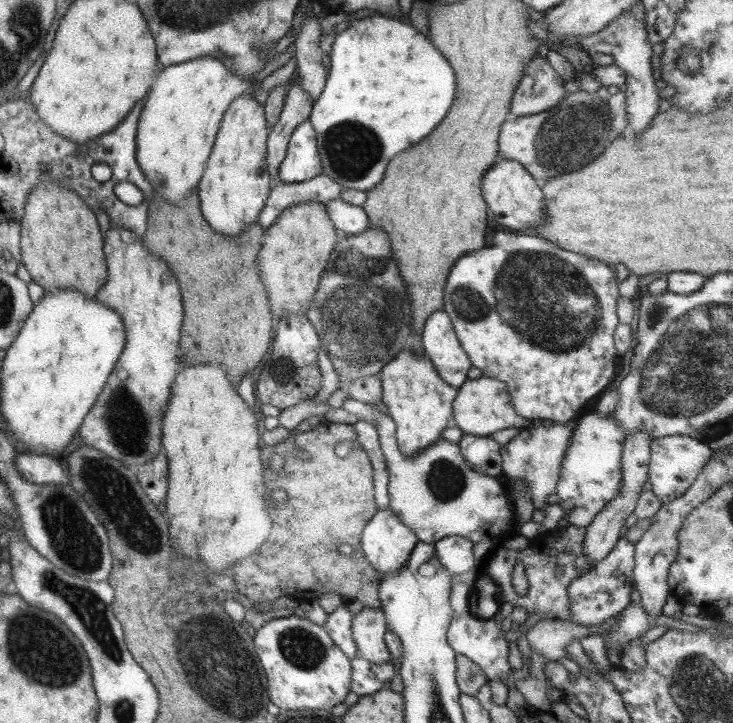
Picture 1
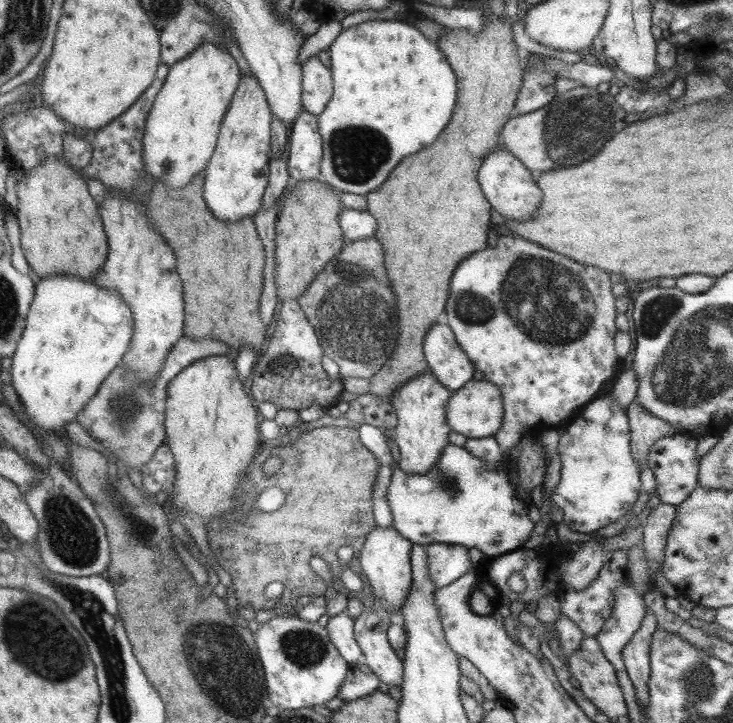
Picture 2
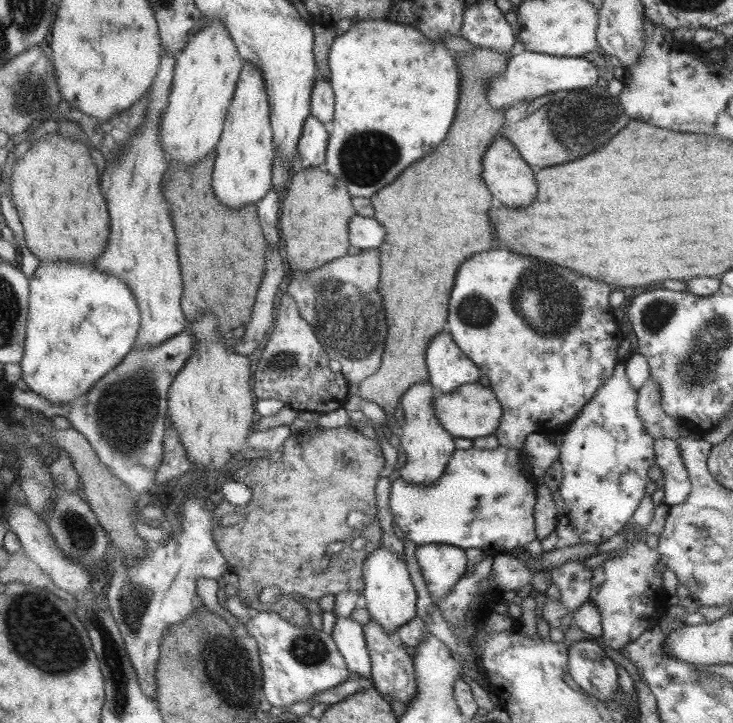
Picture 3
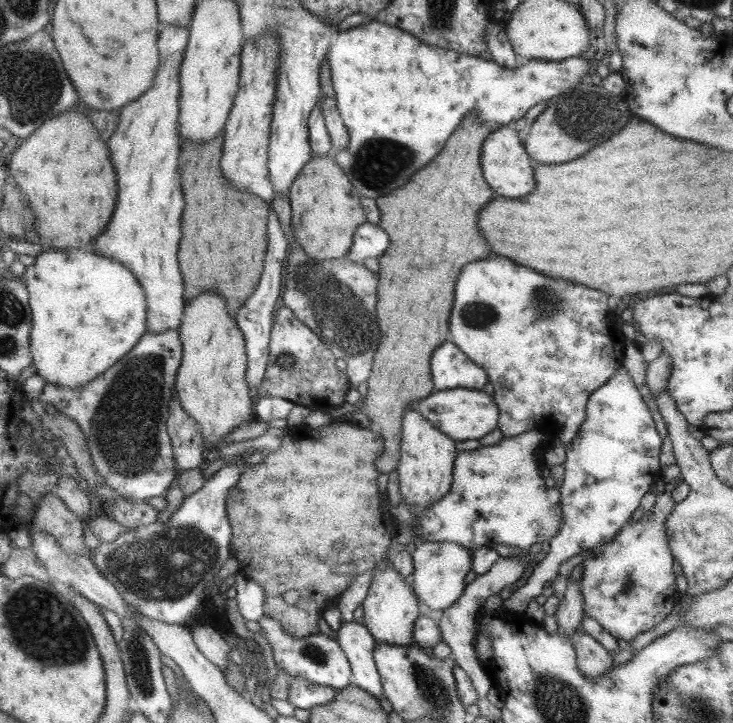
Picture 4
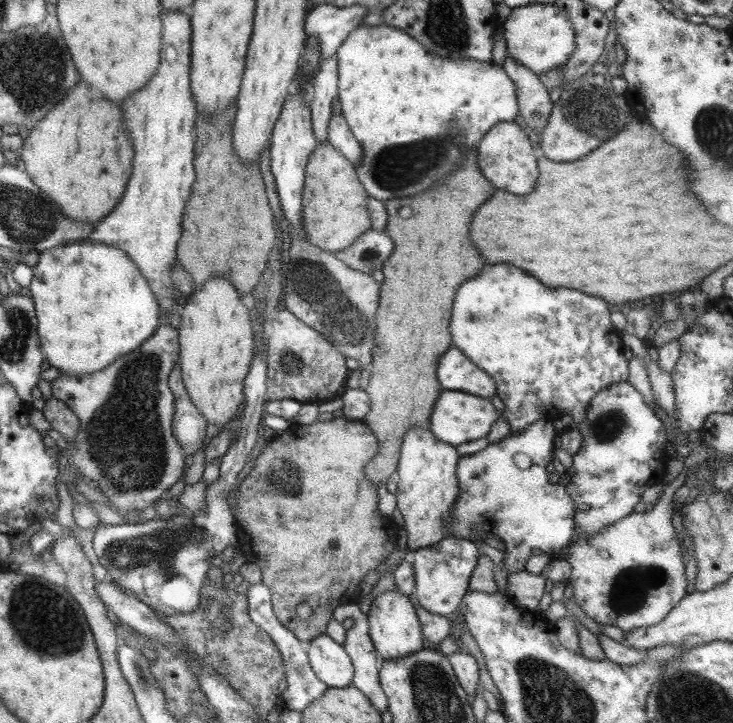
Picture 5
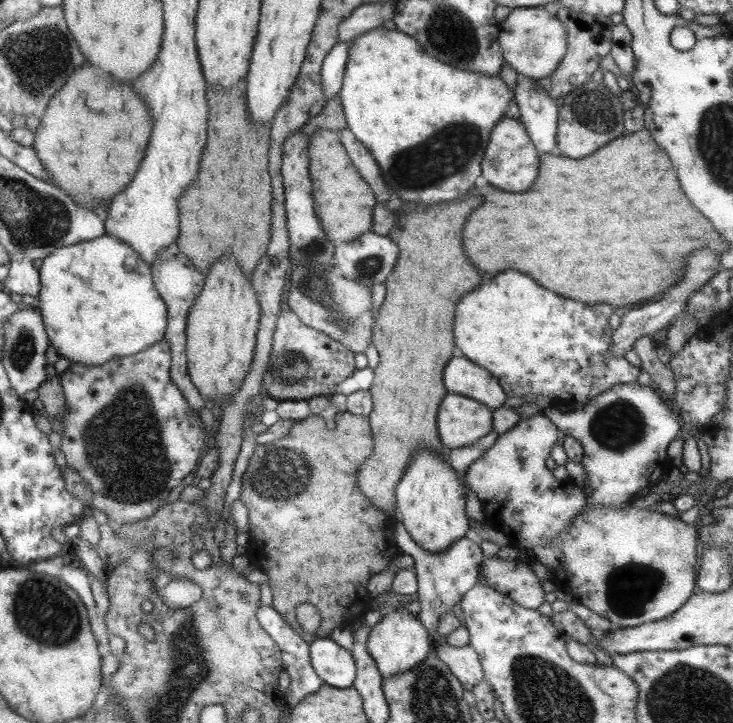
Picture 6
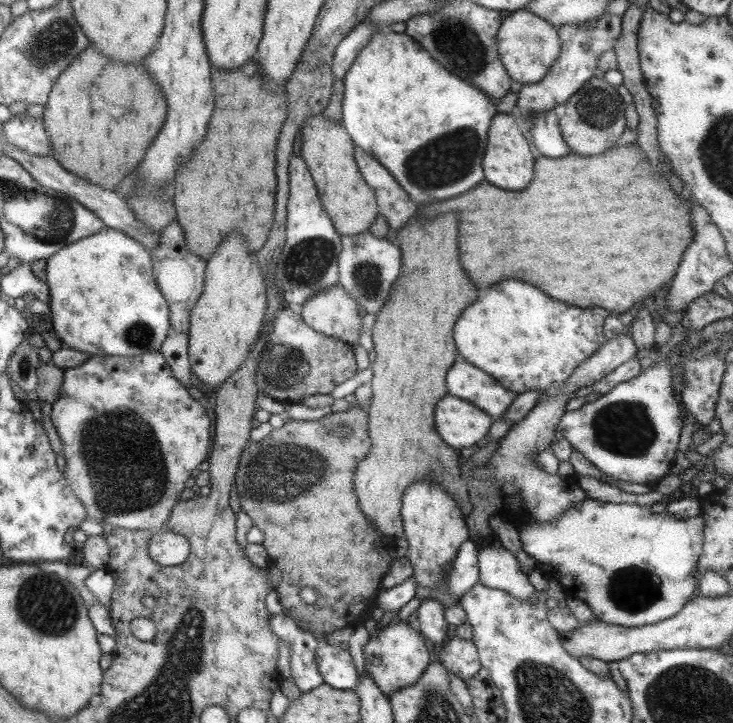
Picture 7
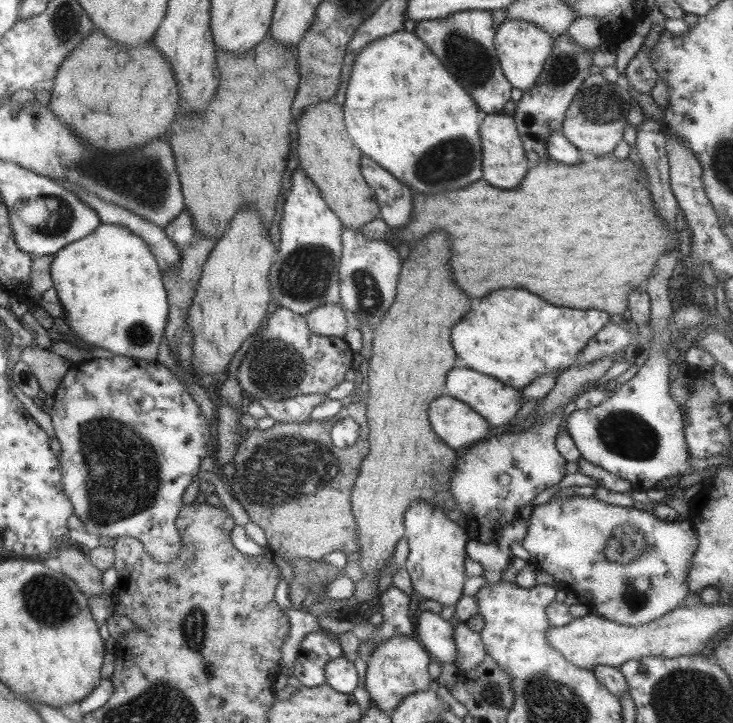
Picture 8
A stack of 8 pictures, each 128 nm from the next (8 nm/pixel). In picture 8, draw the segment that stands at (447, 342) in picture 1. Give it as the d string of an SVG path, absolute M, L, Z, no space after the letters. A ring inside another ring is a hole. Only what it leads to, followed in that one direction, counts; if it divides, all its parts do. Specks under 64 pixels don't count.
M452 368L448 372L446 388L448 388L448 396L470 406L477 414L483 416L489 426L499 427L510 424L526 402L523 389L512 388L491 376L468 370L468 368Z

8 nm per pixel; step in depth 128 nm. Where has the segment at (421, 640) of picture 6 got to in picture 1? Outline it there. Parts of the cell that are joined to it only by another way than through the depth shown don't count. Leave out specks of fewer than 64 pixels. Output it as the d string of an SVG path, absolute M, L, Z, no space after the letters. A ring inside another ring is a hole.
M388 506L378 509L366 523L361 548L382 578L403 567L418 542L416 534Z

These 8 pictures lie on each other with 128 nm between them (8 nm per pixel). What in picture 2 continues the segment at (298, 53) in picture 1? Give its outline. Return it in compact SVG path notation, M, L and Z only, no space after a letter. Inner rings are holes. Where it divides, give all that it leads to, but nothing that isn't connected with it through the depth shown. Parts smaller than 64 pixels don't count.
M314 55L302 65L301 71L302 110L318 116L334 92L331 70L318 59L318 55Z

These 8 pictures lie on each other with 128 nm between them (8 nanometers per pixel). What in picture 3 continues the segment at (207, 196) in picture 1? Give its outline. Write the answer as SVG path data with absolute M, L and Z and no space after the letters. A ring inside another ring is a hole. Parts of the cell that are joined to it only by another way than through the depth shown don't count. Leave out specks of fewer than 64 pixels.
M246 60L246 70L240 71L234 96L215 148L212 191L227 208L241 208L262 200L272 187L275 157L274 131L270 122L269 100L265 82L256 65Z

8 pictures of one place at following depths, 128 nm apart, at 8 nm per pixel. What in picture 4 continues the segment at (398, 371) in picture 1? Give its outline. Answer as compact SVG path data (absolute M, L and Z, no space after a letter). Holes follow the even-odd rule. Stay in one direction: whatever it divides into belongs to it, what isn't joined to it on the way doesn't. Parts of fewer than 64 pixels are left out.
M409 410L403 416L403 432L399 452L399 489L405 503L412 509L415 520L427 506L440 500L453 484L454 462L458 450L455 442L432 426L419 412Z

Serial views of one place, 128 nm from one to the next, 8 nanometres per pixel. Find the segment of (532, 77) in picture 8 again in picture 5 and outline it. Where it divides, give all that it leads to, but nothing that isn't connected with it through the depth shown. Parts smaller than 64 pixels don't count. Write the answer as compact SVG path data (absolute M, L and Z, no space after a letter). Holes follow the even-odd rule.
M534 3L515 8L501 25L504 30L508 56L512 56L522 66L532 70L534 74L551 71L566 64L576 51L572 23L566 13L555 3Z

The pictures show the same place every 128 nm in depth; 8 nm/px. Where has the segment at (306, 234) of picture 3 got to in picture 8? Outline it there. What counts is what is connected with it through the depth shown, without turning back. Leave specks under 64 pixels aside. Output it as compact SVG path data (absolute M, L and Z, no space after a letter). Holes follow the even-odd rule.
M321 100L307 108L295 127L298 133L298 158L326 204L336 213L343 228L360 229L380 217L379 206L372 188L361 173L360 158L363 152L356 148L343 119L343 105L334 100Z

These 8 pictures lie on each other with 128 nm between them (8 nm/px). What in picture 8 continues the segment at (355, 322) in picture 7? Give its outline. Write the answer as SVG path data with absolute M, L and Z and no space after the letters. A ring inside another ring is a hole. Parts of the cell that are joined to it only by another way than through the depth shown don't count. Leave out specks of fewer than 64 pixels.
M328 303L305 314L307 325L318 336L344 339L348 330L345 308L340 303Z

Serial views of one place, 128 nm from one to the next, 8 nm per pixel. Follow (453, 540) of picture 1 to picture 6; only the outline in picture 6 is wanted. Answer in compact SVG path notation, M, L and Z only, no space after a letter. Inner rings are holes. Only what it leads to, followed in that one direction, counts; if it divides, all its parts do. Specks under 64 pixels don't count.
M395 521L394 541L400 553L408 554L414 559L413 568L417 574L417 593L421 604L421 611L417 614L422 624L430 630L435 630L440 617L453 610L462 597L479 582L481 564L485 557L480 549L480 543L474 543L468 538L460 538L449 544L447 549L439 553L425 551L418 543L414 542L411 535L405 530L403 523Z

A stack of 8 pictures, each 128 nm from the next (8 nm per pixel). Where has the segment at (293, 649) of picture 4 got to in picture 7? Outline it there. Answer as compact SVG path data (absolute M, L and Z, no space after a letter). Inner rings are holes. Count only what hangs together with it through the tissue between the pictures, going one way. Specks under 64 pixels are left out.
M322 642L315 650L315 661L323 681L332 688L352 691L359 683L356 665L349 651L339 645Z

